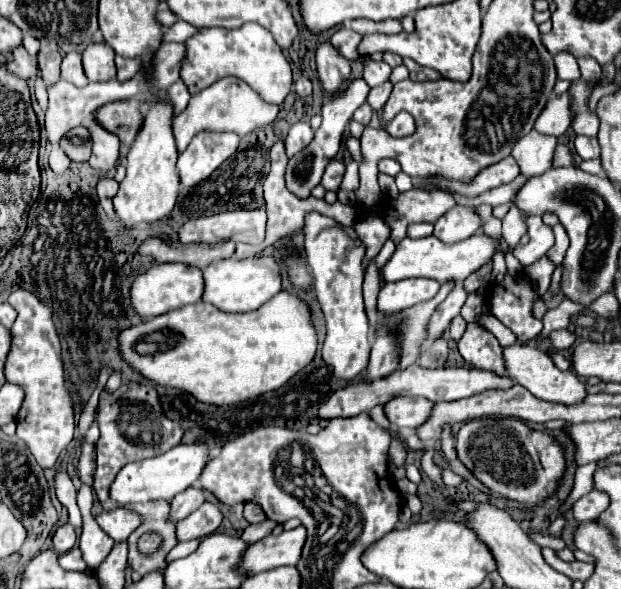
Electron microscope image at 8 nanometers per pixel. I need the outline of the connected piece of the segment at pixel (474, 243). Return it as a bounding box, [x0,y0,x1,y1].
[380,234,496,282]

